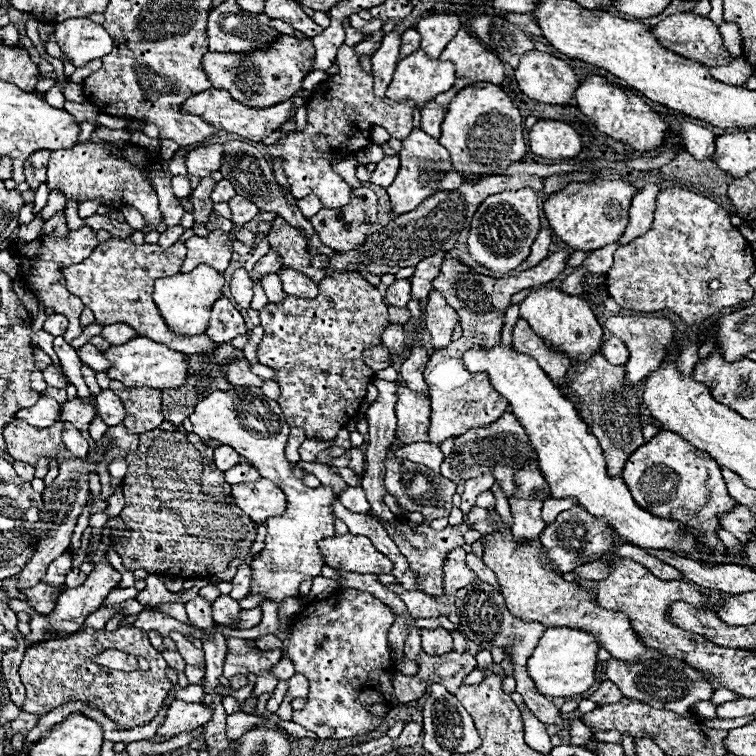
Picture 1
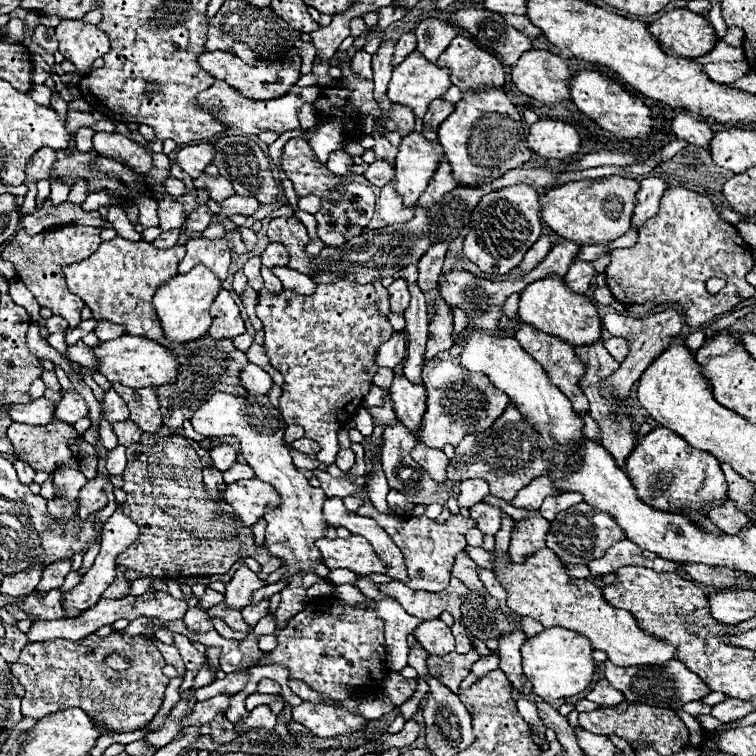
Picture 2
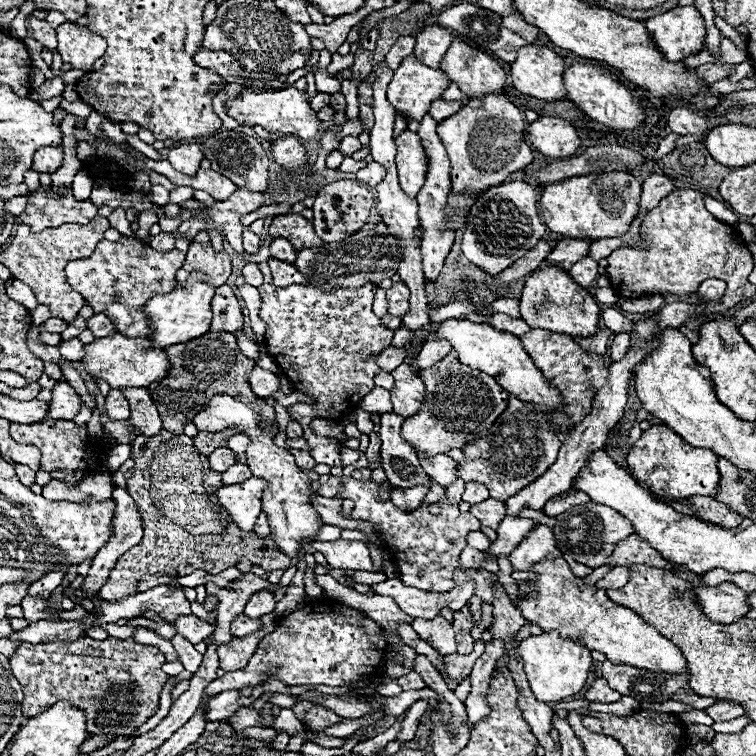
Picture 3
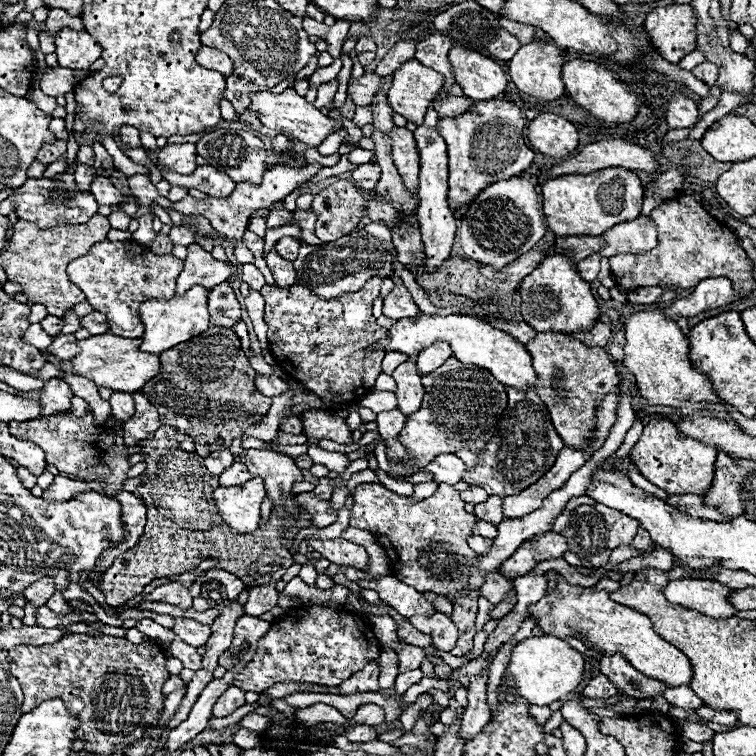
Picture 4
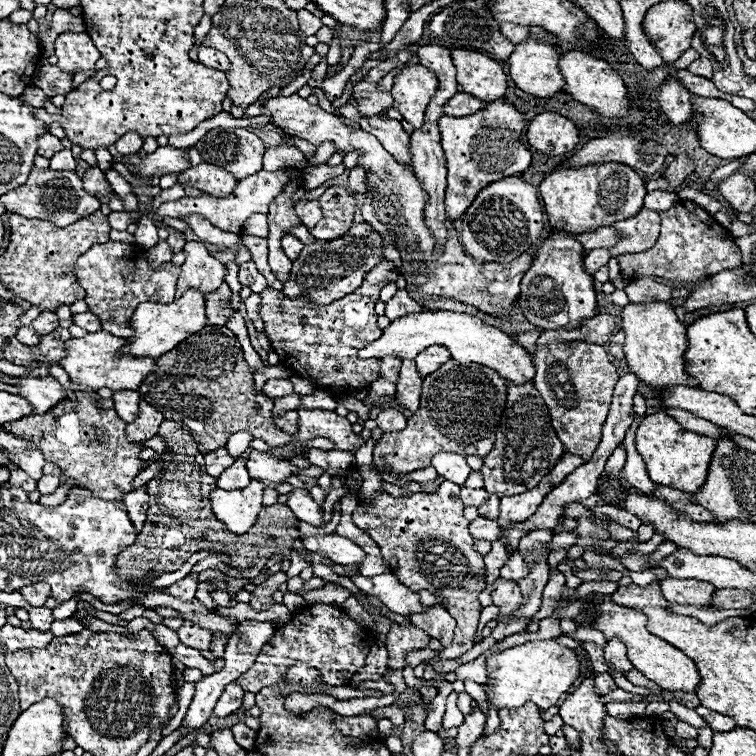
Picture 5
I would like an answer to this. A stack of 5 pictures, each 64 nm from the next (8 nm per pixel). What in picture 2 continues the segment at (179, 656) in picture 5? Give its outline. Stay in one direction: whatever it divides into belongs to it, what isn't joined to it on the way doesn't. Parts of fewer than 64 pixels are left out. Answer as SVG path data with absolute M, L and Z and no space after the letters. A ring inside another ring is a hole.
M174 634L174 646L178 648L184 664L186 664L186 670L192 670L192 672L198 672L206 660L204 654L200 654L192 642L184 636L184 634Z

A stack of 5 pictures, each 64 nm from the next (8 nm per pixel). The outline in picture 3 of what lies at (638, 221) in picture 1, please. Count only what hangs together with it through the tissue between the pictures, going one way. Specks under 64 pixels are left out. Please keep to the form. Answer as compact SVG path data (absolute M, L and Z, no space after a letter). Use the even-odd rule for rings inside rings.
M652 174L644 180L642 186L642 198L640 198L640 210L652 210L656 204L668 196L676 188L672 176L662 176L662 174Z

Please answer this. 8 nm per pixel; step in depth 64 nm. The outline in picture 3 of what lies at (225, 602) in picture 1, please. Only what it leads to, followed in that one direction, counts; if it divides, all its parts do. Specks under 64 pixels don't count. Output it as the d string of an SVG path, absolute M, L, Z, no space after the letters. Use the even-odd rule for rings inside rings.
M244 614L236 616L236 620L232 622L232 634L234 634L236 638L244 638L244 636L248 636L248 634L254 634L254 632L258 632L260 628L262 628L262 622L260 622L260 620L252 620L252 618L244 616Z

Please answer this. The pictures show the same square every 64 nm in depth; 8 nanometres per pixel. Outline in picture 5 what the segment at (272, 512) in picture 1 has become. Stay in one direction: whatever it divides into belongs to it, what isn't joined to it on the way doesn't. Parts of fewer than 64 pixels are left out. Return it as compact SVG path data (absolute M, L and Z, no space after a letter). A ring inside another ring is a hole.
M252 480L242 490L214 488L210 494L210 506L214 516L230 528L230 532L244 534L252 528L262 508L262 490L266 486Z

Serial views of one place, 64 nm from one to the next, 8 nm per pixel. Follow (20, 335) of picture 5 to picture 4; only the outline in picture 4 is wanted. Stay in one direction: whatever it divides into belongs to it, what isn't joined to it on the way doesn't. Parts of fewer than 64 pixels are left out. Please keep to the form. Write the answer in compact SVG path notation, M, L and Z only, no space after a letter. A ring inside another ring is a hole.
M30 324L30 328L22 334L22 340L38 350L44 350L48 342L52 342L52 336L48 336L38 324Z

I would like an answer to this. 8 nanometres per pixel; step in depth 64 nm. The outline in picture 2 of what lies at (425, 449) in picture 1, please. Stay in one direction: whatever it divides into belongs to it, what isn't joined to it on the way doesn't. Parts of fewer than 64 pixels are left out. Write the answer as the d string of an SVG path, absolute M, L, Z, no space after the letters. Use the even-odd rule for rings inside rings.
M416 444L412 450L412 458L416 458L416 462L432 476L432 480L436 482L446 482L446 468L450 464L448 456L442 450L434 450L434 448L424 448L424 444Z

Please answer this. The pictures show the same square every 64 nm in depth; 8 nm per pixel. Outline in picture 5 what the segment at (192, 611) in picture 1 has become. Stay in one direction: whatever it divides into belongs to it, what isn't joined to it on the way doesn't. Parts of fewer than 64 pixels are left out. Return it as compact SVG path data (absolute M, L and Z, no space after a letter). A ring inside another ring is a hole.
M188 622L178 630L178 638L182 644L196 650L210 650L212 646L212 632L204 632L204 628L196 628L196 624Z

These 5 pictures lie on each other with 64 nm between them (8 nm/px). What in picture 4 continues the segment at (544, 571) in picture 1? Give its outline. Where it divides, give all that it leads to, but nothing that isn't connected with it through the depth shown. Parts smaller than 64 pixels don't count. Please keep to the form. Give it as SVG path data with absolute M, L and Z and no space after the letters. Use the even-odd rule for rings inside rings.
M560 578L558 586L548 596L530 606L530 614L532 618L536 618L538 626L548 634L554 634L558 638L580 634L582 640L598 646L604 654L612 654L616 650L622 652L624 658L638 672L652 680L664 682L668 688L690 686L692 680L690 660L652 630L648 616L622 604L616 604L614 600L608 598L608 592L604 590L602 592L594 592L590 588L584 590L582 586L572 586L564 578Z

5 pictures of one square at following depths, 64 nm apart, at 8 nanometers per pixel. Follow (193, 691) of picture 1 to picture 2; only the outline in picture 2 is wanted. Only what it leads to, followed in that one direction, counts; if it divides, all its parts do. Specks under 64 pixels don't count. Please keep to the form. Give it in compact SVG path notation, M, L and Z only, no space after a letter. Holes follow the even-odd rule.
M248 670L232 672L232 674L226 674L226 678L222 678L222 680L214 680L212 684L208 684L204 688L198 688L194 692L194 698L196 700L208 700L212 696L218 696L220 692L232 692L232 694L236 694L246 684L248 684Z

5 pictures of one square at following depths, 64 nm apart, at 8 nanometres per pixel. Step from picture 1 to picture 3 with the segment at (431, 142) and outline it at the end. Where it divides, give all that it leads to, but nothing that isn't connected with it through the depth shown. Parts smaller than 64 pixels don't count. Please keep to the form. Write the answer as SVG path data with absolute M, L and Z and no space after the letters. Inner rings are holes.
M404 130L396 138L398 146L398 174L400 174L400 186L408 196L416 196L416 192L424 184L424 150L420 144L420 138L416 132Z

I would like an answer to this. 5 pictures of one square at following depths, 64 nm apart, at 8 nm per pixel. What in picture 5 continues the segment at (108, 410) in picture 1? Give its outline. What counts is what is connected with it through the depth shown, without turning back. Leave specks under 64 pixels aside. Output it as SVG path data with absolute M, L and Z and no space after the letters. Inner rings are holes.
M114 392L114 408L124 422L134 422L140 416L140 396L138 392Z

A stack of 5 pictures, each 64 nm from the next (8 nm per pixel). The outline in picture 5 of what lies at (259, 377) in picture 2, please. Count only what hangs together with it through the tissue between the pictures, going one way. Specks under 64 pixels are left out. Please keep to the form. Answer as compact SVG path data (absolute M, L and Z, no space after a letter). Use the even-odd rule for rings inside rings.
M280 378L280 380L268 380L266 384L264 384L264 394L268 396L268 398L284 398L284 396L288 396L288 394L294 394L294 386L292 386L292 382L290 380L284 380L284 378Z

